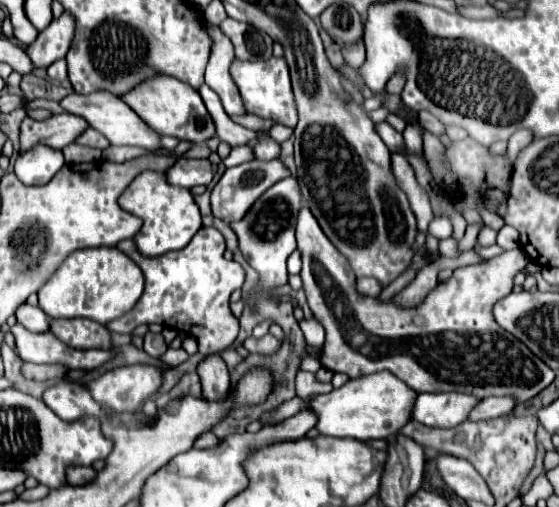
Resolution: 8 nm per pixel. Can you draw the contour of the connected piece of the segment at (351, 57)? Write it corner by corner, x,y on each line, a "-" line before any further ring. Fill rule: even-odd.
363,39
356,43
356,47
346,47
346,51
342,51
342,55
346,57
346,61
352,67
358,68
366,61
366,51

